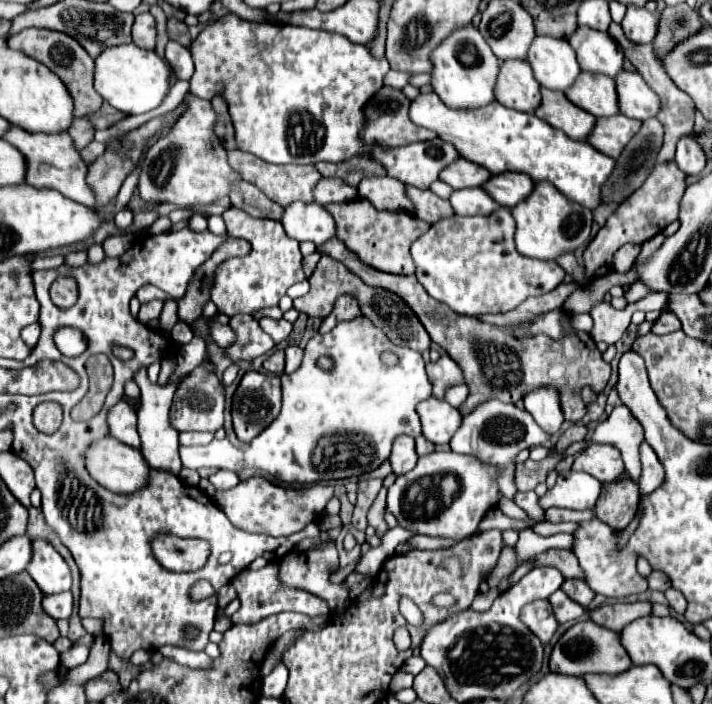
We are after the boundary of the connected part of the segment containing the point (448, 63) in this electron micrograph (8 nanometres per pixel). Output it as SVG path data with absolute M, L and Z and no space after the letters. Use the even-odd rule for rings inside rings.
M472 24L468 28L456 30L446 42L442 42L442 46L438 46L438 50L434 50L432 62L434 62L432 88L448 108L452 108L452 110L478 110L478 108L494 102L494 86L498 80L498 72L500 72L500 60L494 56L490 46L482 38L482 34Z

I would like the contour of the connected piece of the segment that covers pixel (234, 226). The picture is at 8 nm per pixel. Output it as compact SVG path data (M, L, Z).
M234 206L228 208L222 214L222 218L226 222L228 234L234 238L248 240L252 244L252 252L244 258L230 258L224 262L224 266L218 268L212 286L212 302L218 306L218 312L234 316L234 314L254 314L258 310L278 306L280 298L292 284L306 280L306 274L302 270L299 242L292 240L284 232L280 222L250 218L244 210L238 210Z

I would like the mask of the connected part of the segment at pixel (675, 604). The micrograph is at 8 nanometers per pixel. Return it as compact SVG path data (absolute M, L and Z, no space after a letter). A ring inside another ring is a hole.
M668 588L664 594L666 594L670 606L672 606L676 612L684 614L684 610L686 610L686 598L682 596L682 592L678 592L678 590L674 590L674 588Z

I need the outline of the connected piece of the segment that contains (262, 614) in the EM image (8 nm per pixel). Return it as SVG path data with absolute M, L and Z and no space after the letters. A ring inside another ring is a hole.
M270 562L256 572L254 570L242 572L232 580L232 584L238 592L240 602L242 602L240 610L232 614L234 624L252 624L252 622L258 622L258 620L270 616L270 614L278 614L278 612L286 612L286 610L302 612L308 616L322 616L329 613L328 605L322 598L318 598L306 590L300 590L300 588L290 588L280 580L280 562Z

